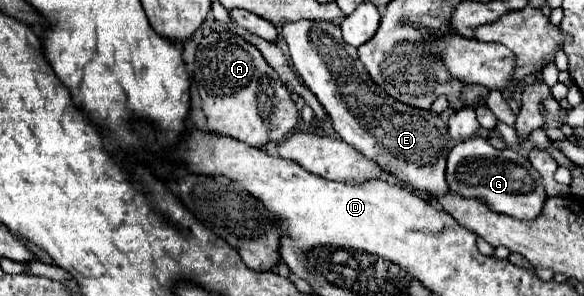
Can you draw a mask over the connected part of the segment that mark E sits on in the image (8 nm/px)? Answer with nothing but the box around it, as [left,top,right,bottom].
[281,21,451,197]

